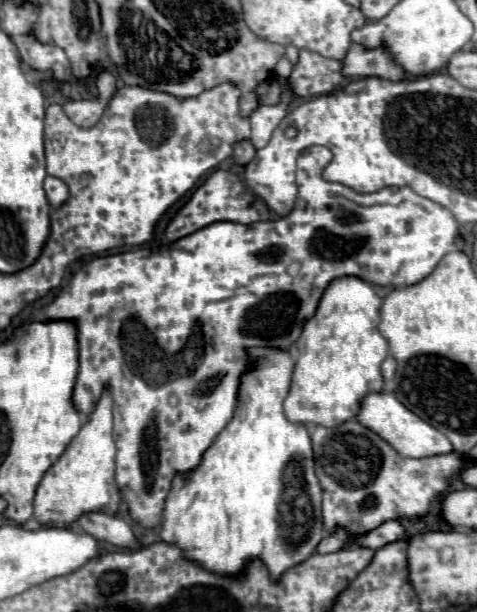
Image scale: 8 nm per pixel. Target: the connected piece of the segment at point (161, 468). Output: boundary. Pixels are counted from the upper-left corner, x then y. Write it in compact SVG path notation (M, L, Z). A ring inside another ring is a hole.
M309 147L301 153L301 157L297 159L299 195L297 195L293 211L287 217L281 217L279 221L257 223L257 225L237 225L231 221L221 221L221 223L207 225L205 229L199 229L197 233L191 233L189 237L175 241L167 249L141 247L141 249L133 249L133 251L125 251L125 253L117 253L117 255L95 257L73 275L69 285L63 287L61 293L57 295L57 299L45 309L45 315L41 321L71 321L77 327L79 373L77 373L77 381L75 381L73 397L71 397L75 409L81 411L83 415L91 415L105 389L109 389L113 395L115 441L117 441L115 483L117 483L117 489L119 489L123 501L129 507L131 519L139 527L155 529L161 523L165 497L171 491L171 481L175 479L175 475L189 475L193 469L197 469L205 451L211 447L211 443L217 439L217 435L233 419L235 407L237 407L237 397L239 397L241 377L249 371L251 361L253 361L253 357L247 353L247 347L271 347L271 349L289 351L293 347L293 343L299 339L301 327L305 325L307 317L315 315L319 301L333 279L351 275L351 277L359 277L367 283L375 283L381 287L385 287L385 285L407 287L407 285L415 285L415 283L423 281L437 267L437 263L443 259L443 255L447 255L453 249L457 235L459 235L459 225L447 209L417 195L409 187L385 187L385 189L379 189L373 193L357 193L351 187L345 187L341 183L327 183L321 179L321 171L327 165L327 161L331 161L331 159L333 159L333 153L327 147Z

